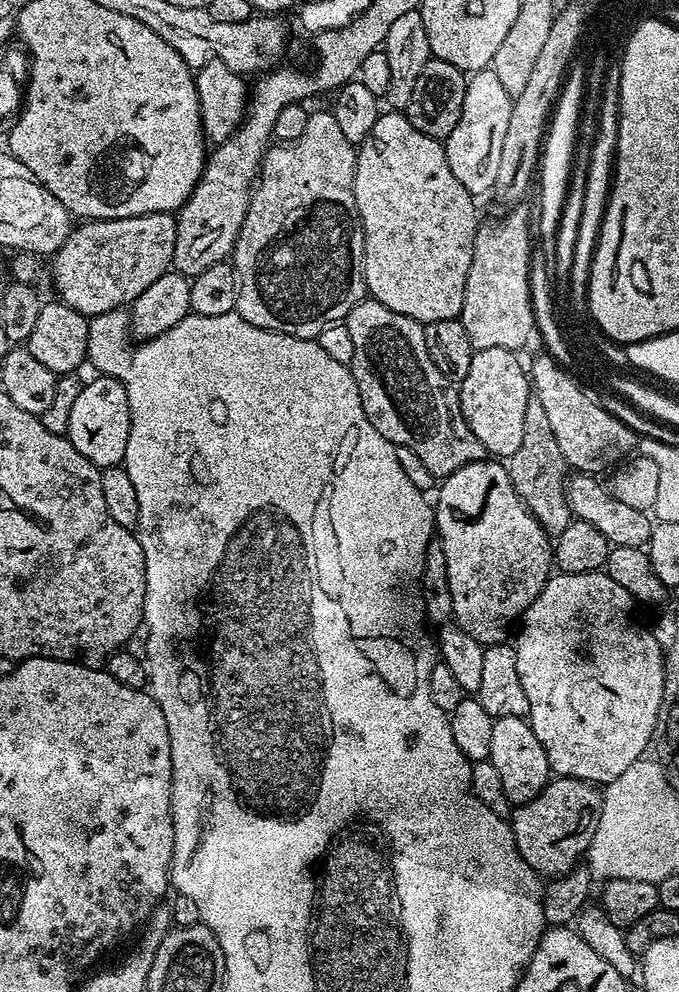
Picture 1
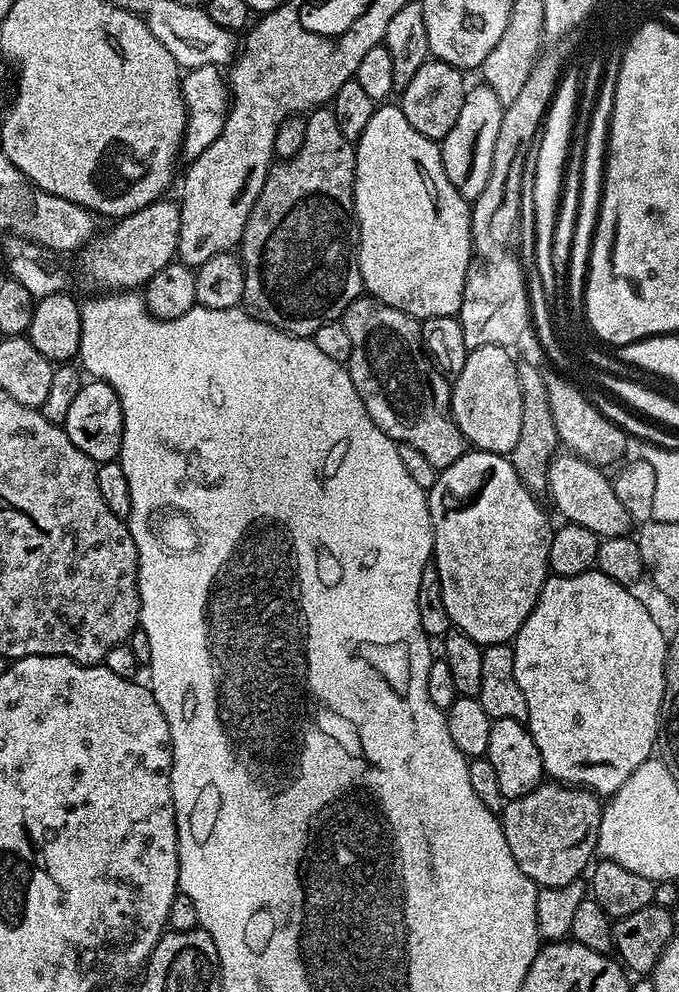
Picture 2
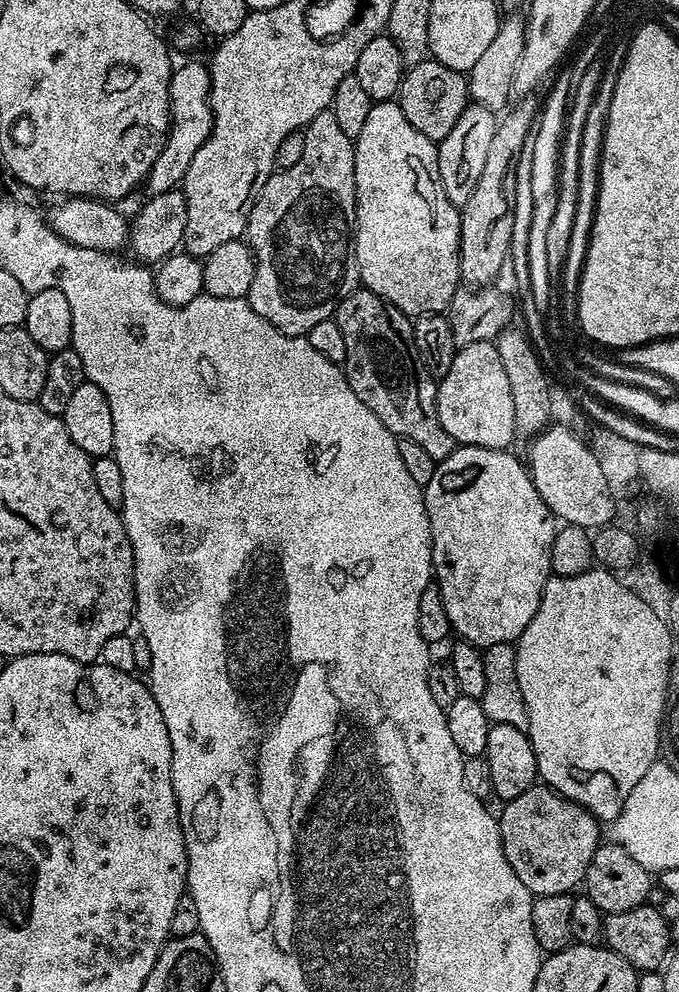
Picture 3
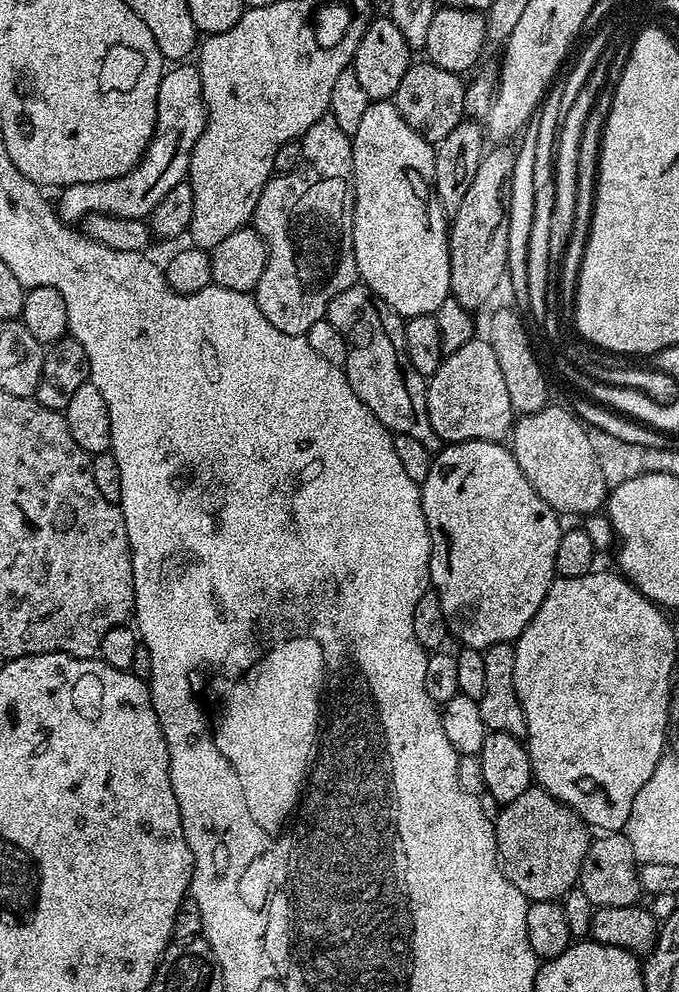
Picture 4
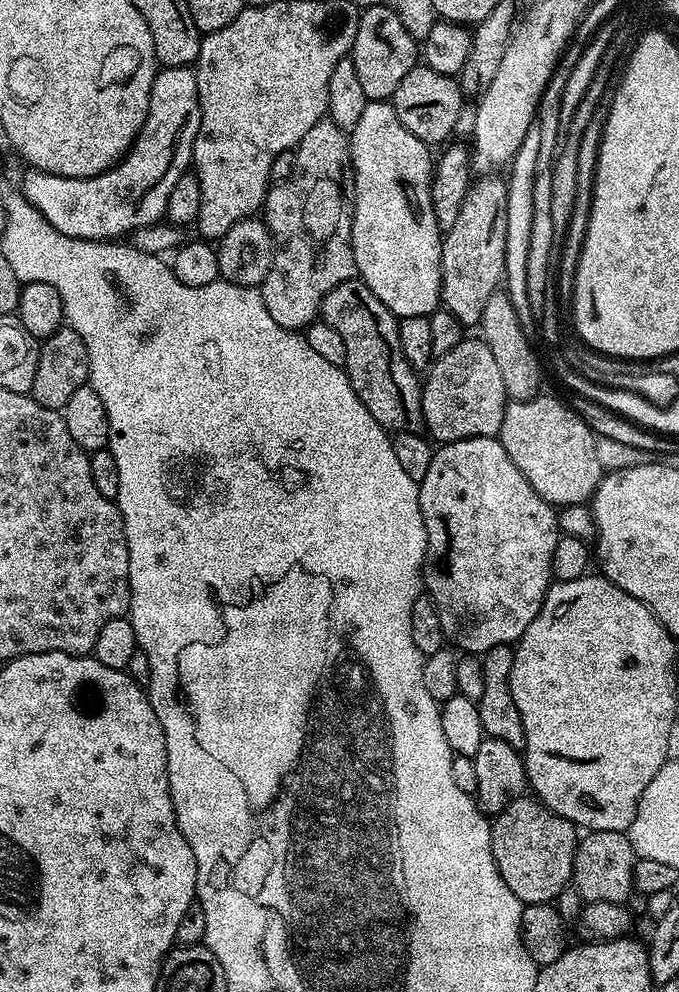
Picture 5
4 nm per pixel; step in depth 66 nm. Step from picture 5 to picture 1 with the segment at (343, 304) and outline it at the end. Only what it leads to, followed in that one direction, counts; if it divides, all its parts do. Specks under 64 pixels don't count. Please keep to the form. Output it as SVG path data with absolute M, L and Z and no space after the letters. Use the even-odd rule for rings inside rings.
M365 298L352 307L346 323L350 339L354 342L354 358L350 367L354 382L358 382L358 394L362 394L362 410L366 410L370 426L374 426L374 430L378 430L382 438L386 438L397 448L412 448L433 478L449 476L454 474L454 470L470 462L485 459L482 442L474 438L474 430L470 430L470 426L466 426L466 418L462 418L459 391L454 387L453 381L447 380L438 366L430 362L424 325L420 321L394 314L394 310L382 306L382 302Z

